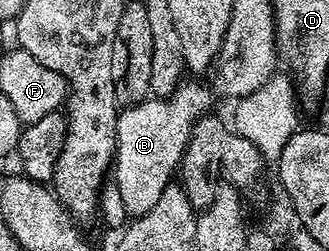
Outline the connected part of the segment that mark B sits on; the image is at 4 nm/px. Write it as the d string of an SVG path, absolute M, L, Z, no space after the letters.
M183 81L166 99L149 97L134 107L123 107L118 113L118 151L114 154L112 183L118 187L127 216L137 217L148 213L156 201L160 201L160 193L175 178L179 170L182 154L190 140L190 129L199 118L211 110L210 91L202 83Z

